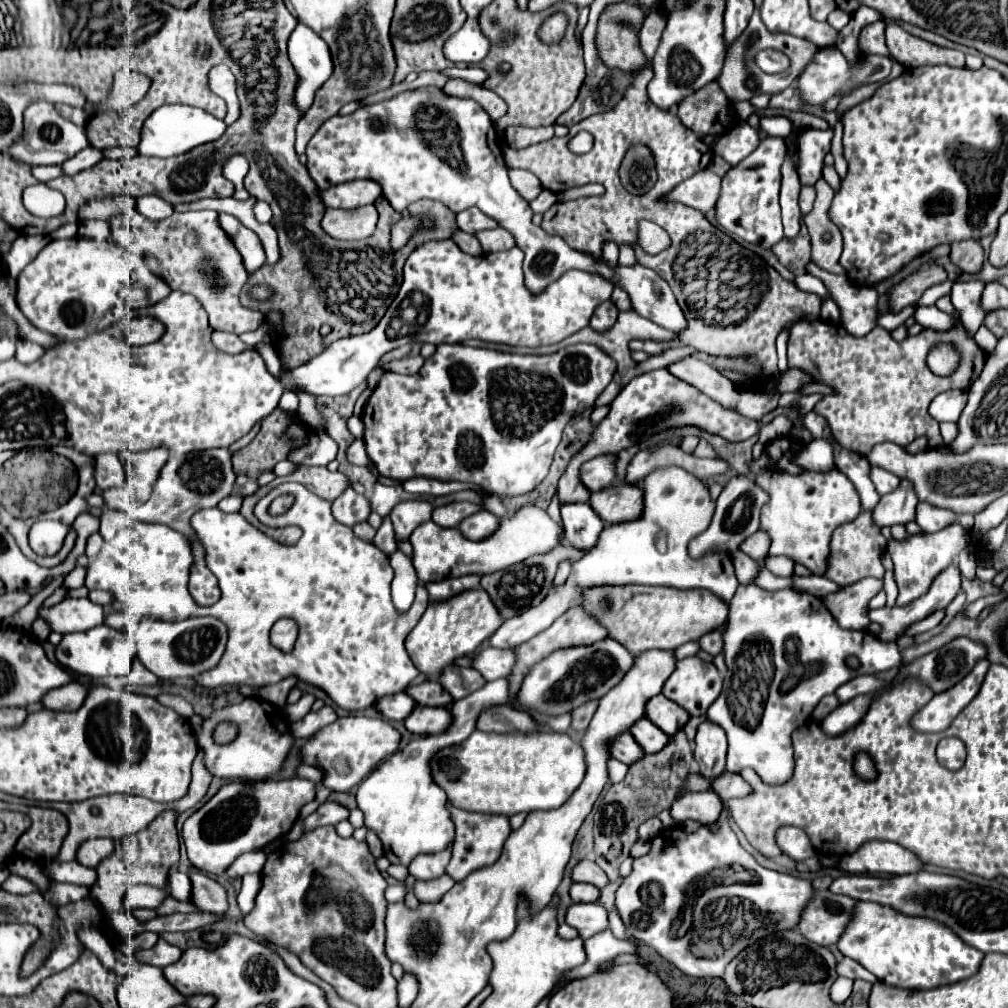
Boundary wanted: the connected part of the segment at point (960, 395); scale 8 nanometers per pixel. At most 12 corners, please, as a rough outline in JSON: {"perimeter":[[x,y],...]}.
{"perimeter":[[967,392],[939,394],[929,414],[939,422],[957,422]]}

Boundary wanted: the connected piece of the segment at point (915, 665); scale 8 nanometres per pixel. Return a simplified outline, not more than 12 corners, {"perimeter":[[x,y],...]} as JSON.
{"perimeter":[[957,638],[917,658],[907,674],[943,692],[985,658],[985,646]]}

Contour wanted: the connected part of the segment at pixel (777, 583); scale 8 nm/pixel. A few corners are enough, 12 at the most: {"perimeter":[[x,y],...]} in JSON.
{"perimeter":[[759,568],[753,584],[765,590],[791,588],[789,578]]}

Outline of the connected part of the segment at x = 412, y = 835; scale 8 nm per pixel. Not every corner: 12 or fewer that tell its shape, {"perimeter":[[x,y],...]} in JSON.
{"perimeter":[[507,678],[451,708],[447,730],[411,740],[357,790],[391,864],[453,840],[431,758],[481,710],[511,704]]}

